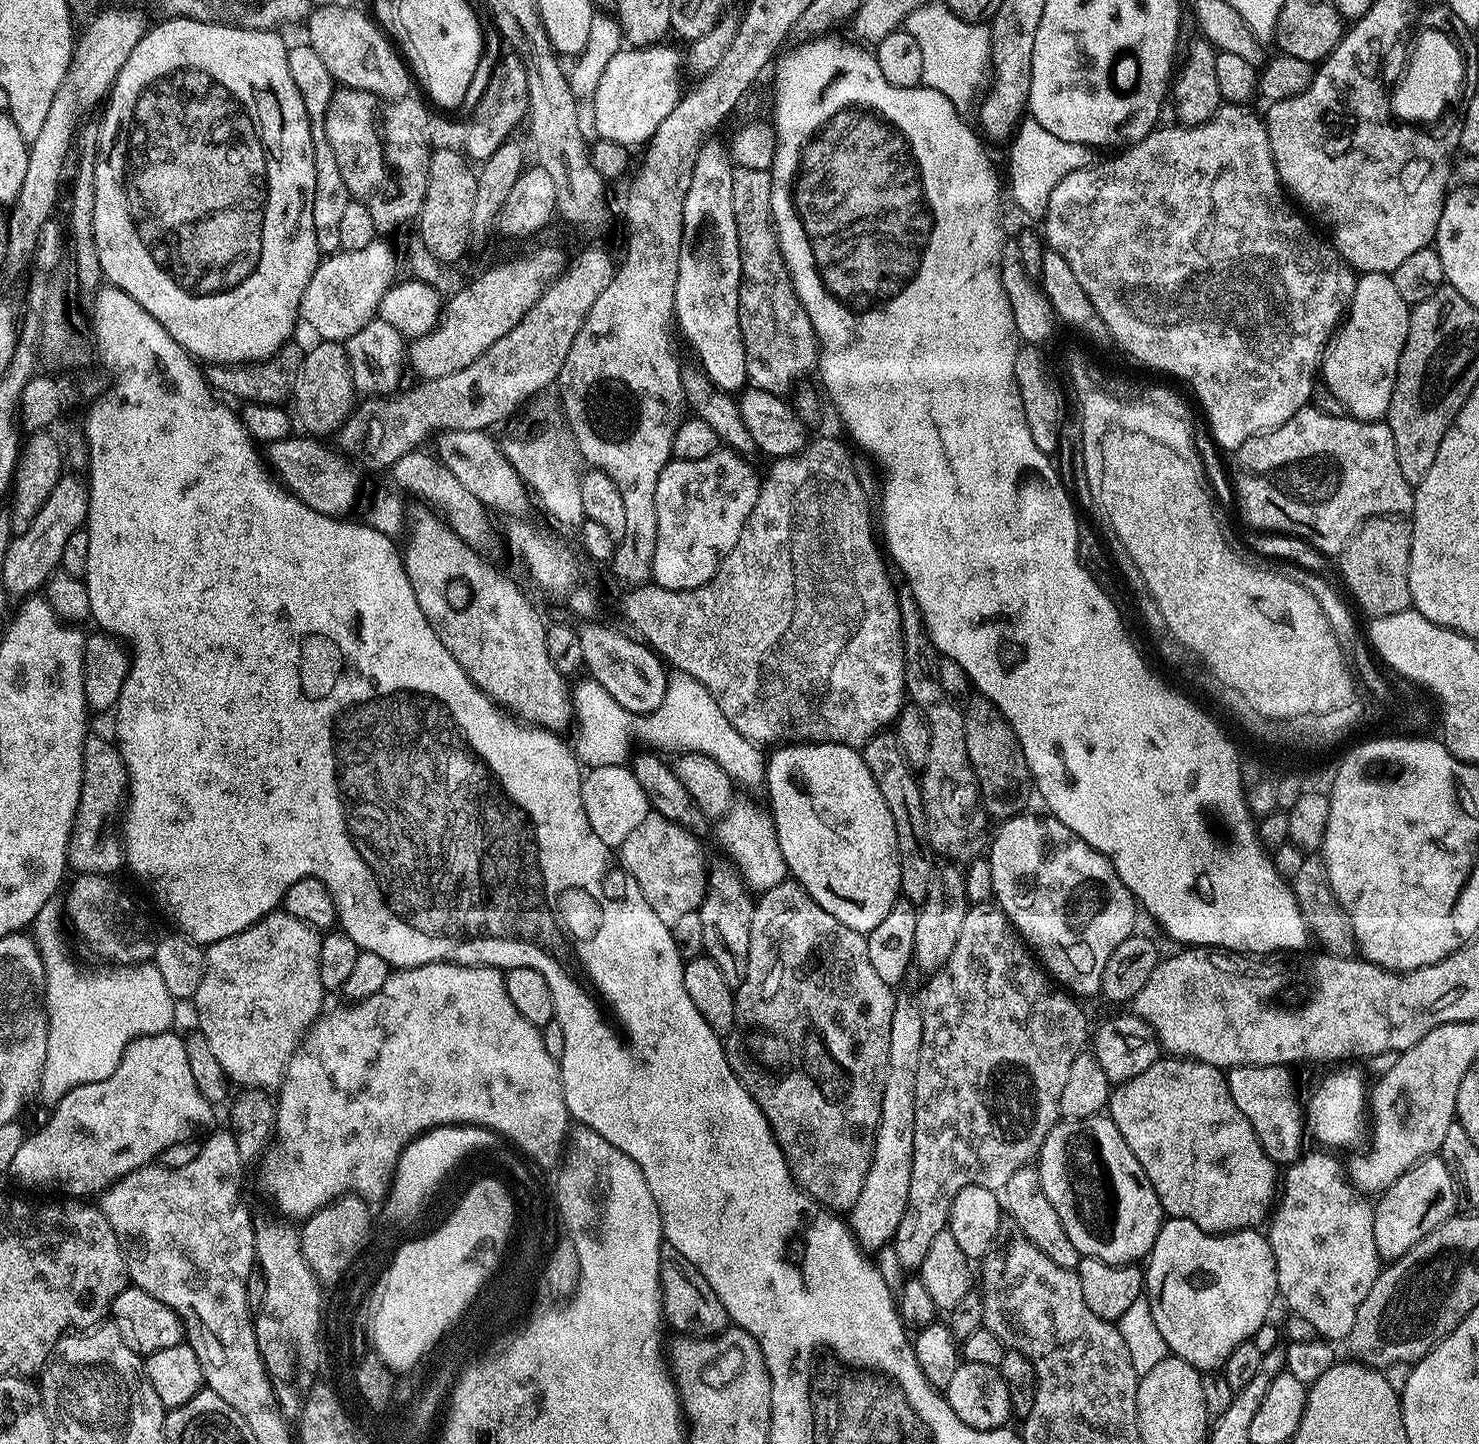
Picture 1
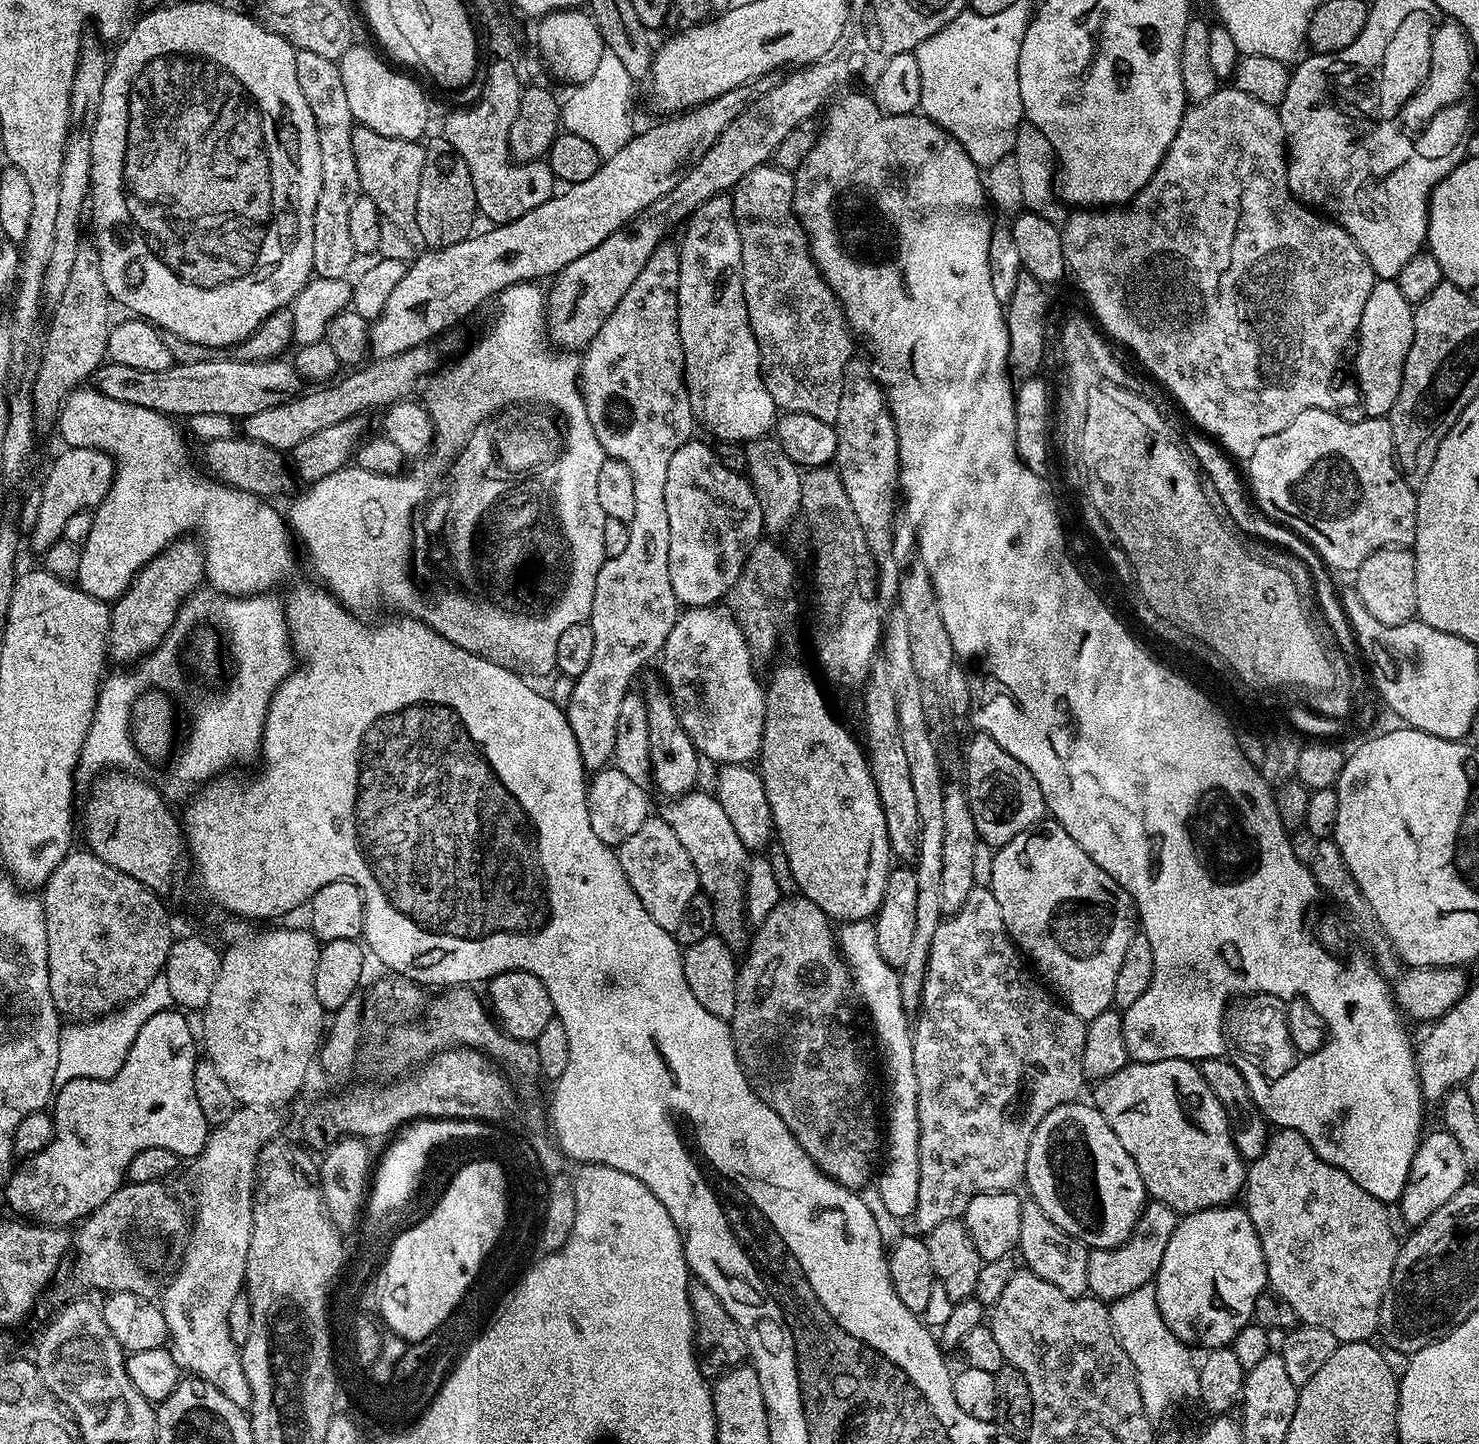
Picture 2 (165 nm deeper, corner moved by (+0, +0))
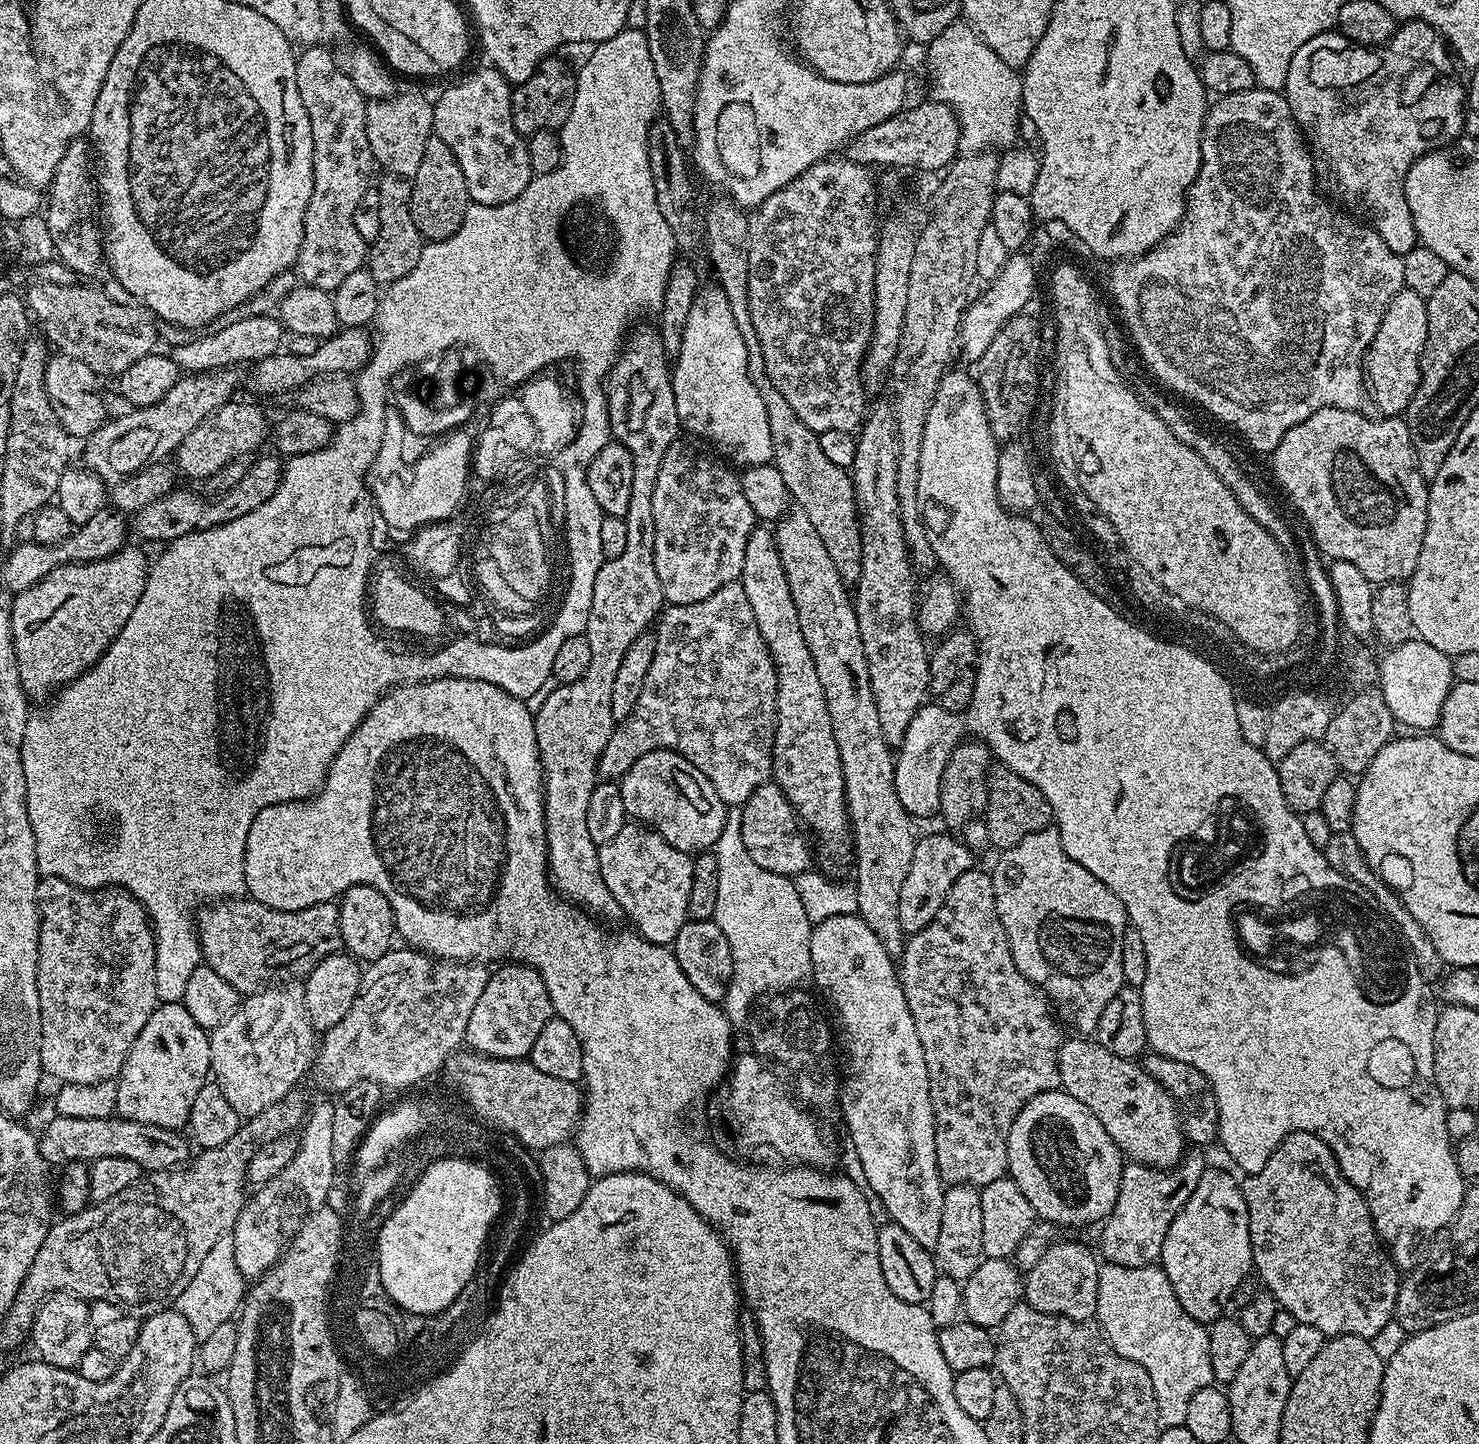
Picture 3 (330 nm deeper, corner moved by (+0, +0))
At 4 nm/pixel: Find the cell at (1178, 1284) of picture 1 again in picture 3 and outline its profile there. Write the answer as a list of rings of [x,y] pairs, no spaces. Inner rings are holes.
[[[1220,1168],[1205,1170],[1190,1202],[1170,1222],[1159,1263],[1190,1318],[1208,1326],[1225,1315],[1234,1290],[1253,1271],[1248,1207],[1239,1179]]]

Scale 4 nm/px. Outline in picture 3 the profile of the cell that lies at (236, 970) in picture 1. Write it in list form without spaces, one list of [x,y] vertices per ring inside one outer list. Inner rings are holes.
[[[296,983],[289,988],[263,988],[245,995],[239,1008],[230,1014],[230,1018],[226,1018],[226,1022],[211,1029],[208,1037],[212,1059],[211,1075],[215,1083],[220,1085],[222,1094],[226,1094],[230,1106],[234,1106],[242,1118],[262,1114],[266,1106],[274,1106],[274,1102],[293,1091],[299,1085],[296,1083],[303,1078],[304,1071],[313,1067],[314,1053],[318,1048],[318,1033],[304,1009],[303,987]]]

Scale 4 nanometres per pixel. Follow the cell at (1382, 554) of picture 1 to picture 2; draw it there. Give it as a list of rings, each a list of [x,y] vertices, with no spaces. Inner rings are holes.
[[[1393,546],[1378,550],[1366,562],[1362,562],[1360,568],[1356,569],[1354,579],[1356,579],[1354,584],[1360,593],[1362,602],[1366,602],[1370,614],[1374,614],[1374,618],[1378,618],[1378,622],[1382,622],[1391,628],[1399,628],[1407,625],[1416,616],[1416,607],[1418,606],[1418,574],[1416,573],[1416,553],[1411,547]]]

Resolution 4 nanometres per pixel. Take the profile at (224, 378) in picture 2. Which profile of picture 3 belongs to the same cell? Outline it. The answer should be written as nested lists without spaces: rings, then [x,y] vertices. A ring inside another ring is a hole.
[[[341,327],[335,336],[320,341],[318,350],[314,354],[293,356],[284,350],[274,356],[267,356],[264,360],[255,361],[252,372],[252,384],[264,396],[276,396],[279,392],[295,393],[297,388],[306,386],[315,376],[342,376],[359,373],[368,363],[374,347],[373,337],[367,327]]]

